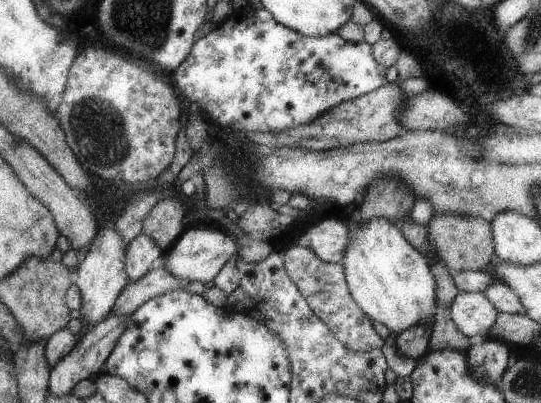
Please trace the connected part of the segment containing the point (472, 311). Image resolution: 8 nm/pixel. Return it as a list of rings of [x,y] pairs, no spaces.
[[[458,292],[450,303],[450,317],[456,327],[474,341],[486,339],[490,327],[497,321],[499,311],[484,297],[484,292]]]

